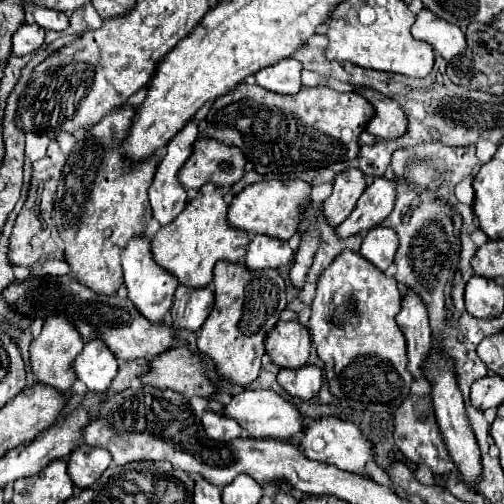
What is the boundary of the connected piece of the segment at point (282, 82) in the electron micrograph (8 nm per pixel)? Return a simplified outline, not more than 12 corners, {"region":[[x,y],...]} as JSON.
{"region":[[284,58],[256,82],[278,94],[298,94],[302,64]]}

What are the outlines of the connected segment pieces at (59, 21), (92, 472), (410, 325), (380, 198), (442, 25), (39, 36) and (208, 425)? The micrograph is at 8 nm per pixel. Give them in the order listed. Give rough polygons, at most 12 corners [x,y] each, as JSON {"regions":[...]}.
{"regions":[[[36,6],[32,16],[44,30],[66,30],[64,12]],[[78,446],[68,476],[88,488],[110,466],[106,448]],[[412,288],[396,324],[406,338],[408,370],[422,378],[432,348],[426,306]],[[374,180],[336,236],[366,234],[394,208],[394,180]],[[422,8],[410,26],[442,58],[466,50],[462,30]],[[24,24],[12,38],[16,56],[32,54],[44,42],[38,24]],[[214,410],[202,414],[202,426],[212,440],[234,440],[240,424]]]}

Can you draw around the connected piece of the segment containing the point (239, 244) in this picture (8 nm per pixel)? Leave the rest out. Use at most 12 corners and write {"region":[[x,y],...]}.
{"region":[[214,184],[150,240],[180,284],[204,288],[218,260],[246,256]]}

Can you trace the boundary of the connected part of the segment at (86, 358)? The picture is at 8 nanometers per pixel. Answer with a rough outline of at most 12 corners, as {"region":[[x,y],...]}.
{"region":[[102,340],[76,356],[74,372],[88,390],[106,392],[118,362]]}

